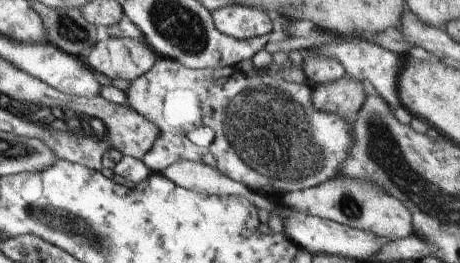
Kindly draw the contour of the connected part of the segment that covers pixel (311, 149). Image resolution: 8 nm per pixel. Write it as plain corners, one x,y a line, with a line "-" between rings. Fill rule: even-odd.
160,55
154,60
154,64
152,64
152,68
150,68
148,72
129,82
129,86
124,90
124,94
126,94
128,106
140,114
142,118
145,118
148,122
152,122
152,124
158,128
158,138
154,140
150,150
145,152
144,156
141,158
142,164
148,168
150,173
159,173
167,166
170,166
170,164
178,161
202,162
212,168
216,168
218,172
222,172
222,174
228,176
230,180
247,186
253,192
261,190
262,192
271,192
278,197
289,191
302,190
316,186
338,176
338,168
341,167
344,158
348,156
348,150
350,150
350,146
352,146
352,142
354,142
354,140
352,140
352,122
340,118
338,114
314,110
311,102
311,88
304,83
296,84
296,82
290,82
276,75
262,72
259,72
258,74
253,72
250,76
246,76
246,74
237,66
232,67
232,72
230,72
228,76
216,76
211,69
186,68
186,66
182,66
181,62
174,60
174,58
166,58
-
200,128
206,128
206,130
212,132
212,140
210,140
210,144
206,144
206,146
200,146
200,144
196,144
196,142
192,142
192,140
188,138
188,134
194,132
194,130
200,134

